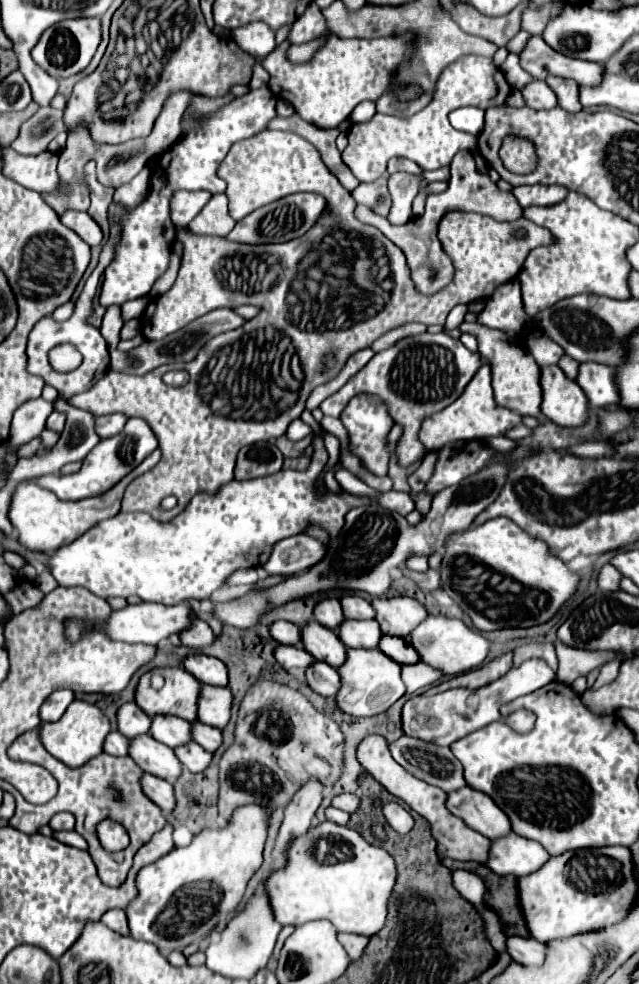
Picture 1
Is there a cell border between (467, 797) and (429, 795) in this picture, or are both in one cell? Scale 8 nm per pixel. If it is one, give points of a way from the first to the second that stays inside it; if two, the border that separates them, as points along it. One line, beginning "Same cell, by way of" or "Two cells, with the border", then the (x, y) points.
Two cells, with the border (448, 793), (447, 805), (450, 812), (458, 815), (458, 818), (462, 818), (467, 825), (470, 825), (474, 830), (477, 830), (492, 841)

